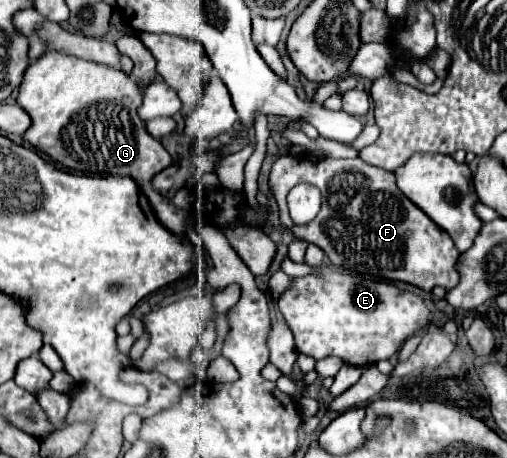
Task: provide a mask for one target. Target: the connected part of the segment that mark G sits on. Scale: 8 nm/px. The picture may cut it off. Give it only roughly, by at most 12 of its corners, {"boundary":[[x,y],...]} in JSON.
{"boundary":[[46,51],[16,103],[26,143],[74,173],[152,187],[172,159],[124,71]]}

